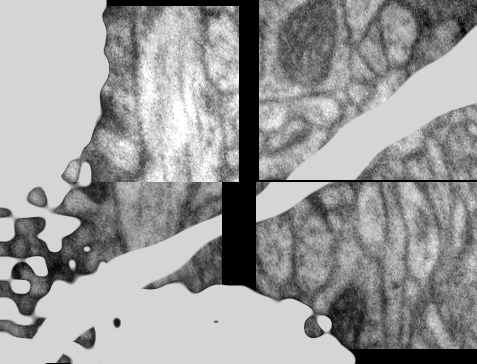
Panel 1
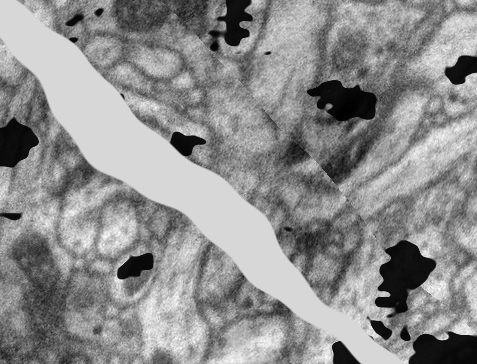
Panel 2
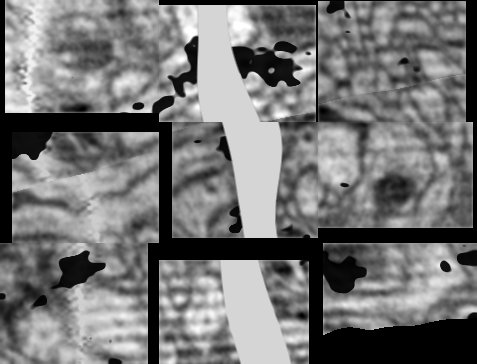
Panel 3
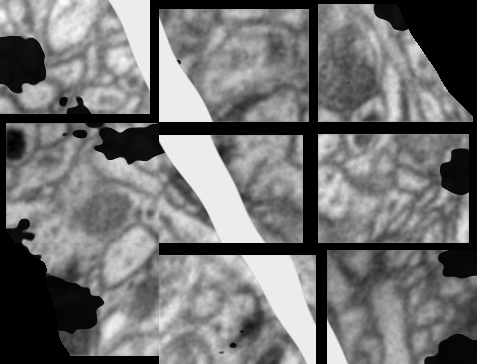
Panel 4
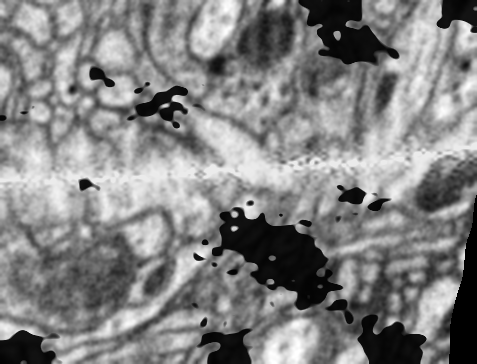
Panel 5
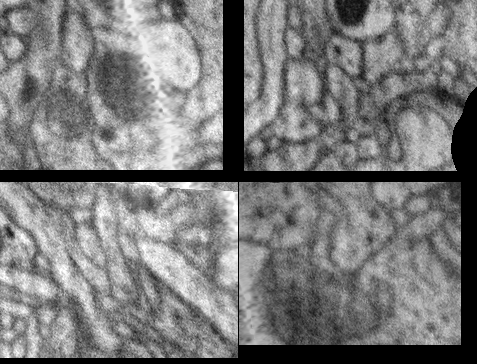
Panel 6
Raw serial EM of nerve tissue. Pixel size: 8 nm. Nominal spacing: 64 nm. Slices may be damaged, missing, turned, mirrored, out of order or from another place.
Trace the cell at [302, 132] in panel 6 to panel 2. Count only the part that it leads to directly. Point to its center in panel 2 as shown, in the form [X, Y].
[128, 75]

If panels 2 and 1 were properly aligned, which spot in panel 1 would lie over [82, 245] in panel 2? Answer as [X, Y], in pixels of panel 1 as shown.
[307, 282]

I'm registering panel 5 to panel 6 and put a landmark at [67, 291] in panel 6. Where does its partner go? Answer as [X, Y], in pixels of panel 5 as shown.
[349, 245]

